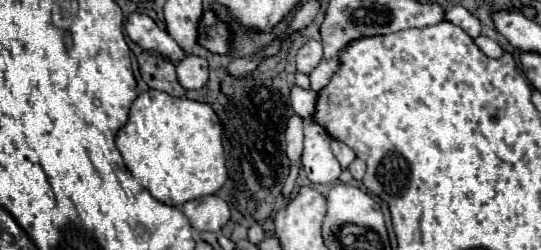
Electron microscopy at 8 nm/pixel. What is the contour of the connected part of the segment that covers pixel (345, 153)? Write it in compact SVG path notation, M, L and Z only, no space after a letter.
M332 139L332 151L334 151L334 155L336 155L336 159L340 161L340 165L344 167L344 169L348 169L348 165L354 161L354 151L346 145L346 143L340 143L338 139Z

